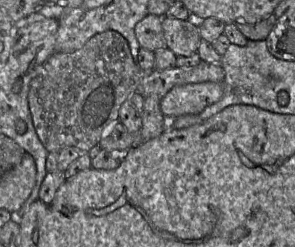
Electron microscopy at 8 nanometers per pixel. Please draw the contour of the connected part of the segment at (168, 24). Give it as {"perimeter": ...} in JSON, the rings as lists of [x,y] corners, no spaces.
{"perimeter":[[[162,17],[162,29],[167,48],[176,56],[190,56],[197,53],[201,37],[195,19],[183,21]]]}

